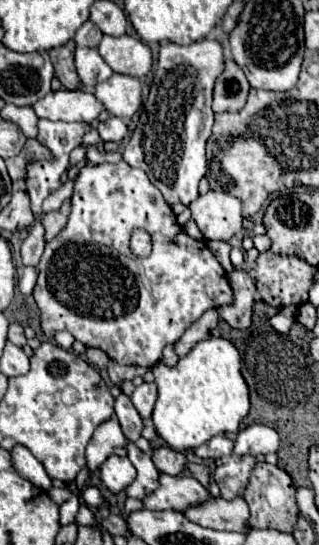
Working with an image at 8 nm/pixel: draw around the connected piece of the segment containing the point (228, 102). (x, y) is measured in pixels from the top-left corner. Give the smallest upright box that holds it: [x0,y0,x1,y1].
[213,57,251,113]

